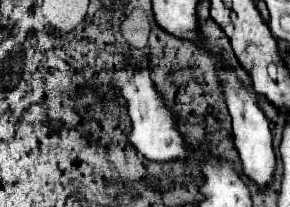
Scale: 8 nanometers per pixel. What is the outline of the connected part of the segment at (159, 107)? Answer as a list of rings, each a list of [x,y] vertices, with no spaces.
[[[148,60],[142,62],[142,70],[134,74],[132,70],[120,70],[114,76],[114,84],[120,90],[120,94],[128,100],[128,114],[132,118],[132,132],[128,136],[130,144],[144,154],[148,160],[168,162],[176,158],[186,158],[186,146],[182,134],[176,130],[172,110],[162,102],[162,98],[156,94],[154,84],[148,76]]]

